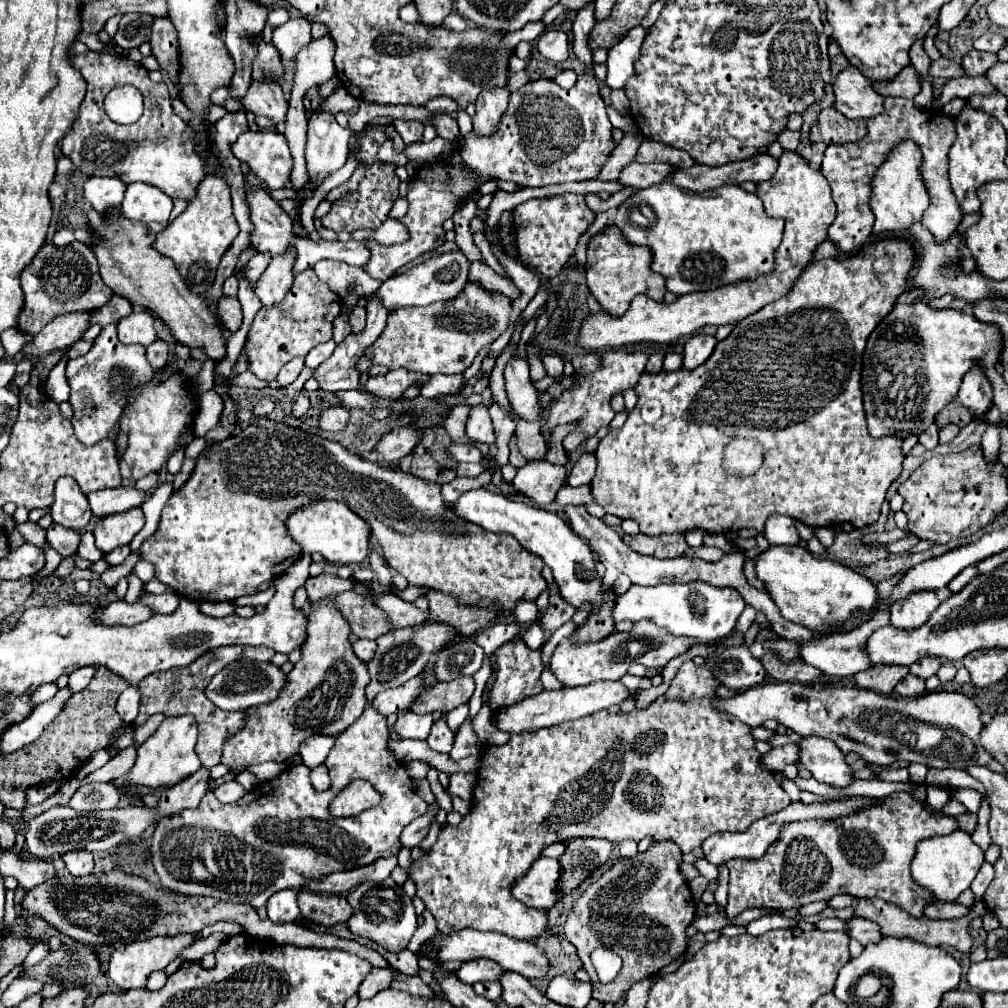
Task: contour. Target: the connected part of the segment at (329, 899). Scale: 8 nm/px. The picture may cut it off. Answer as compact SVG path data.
M310 890L298 892L300 916L322 926L334 926L346 922L352 916L352 908L344 896L338 894L318 894Z

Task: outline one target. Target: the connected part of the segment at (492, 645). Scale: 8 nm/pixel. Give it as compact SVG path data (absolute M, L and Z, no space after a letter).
M498 622L498 624L490 626L490 628L484 630L484 632L476 632L476 634L472 636L472 640L474 640L478 646L482 646L482 650L484 650L486 656L490 656L500 644L512 640L518 632L520 632L520 626L518 626L518 624L514 624L514 622L512 622L512 624Z

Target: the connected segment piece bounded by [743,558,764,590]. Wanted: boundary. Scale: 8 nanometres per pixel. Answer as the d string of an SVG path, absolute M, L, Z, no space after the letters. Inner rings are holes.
M747 558L745 561L743 572L746 579L748 580L748 583L758 590L764 590L764 586L762 586L762 582L760 582L754 570L755 569L754 569L753 561Z

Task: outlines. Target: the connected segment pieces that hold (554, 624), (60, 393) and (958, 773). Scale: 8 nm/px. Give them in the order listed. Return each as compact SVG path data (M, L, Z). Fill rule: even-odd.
M552 584L552 606L548 608L548 612L538 620L544 636L552 636L564 622L568 622L572 618L572 614L576 612L576 608L568 606L568 602L564 602L564 598L558 594L556 584Z
M64 358L60 364L56 364L48 376L48 382L46 382L46 394L50 400L54 402L68 402L70 398L70 386L66 382L66 376L64 376L64 370L66 370L66 360Z
M930 768L925 781L929 785L940 785L953 788L974 788L982 795L986 793L986 790L981 782L971 777L966 773L966 771L954 768L946 768L941 770Z

